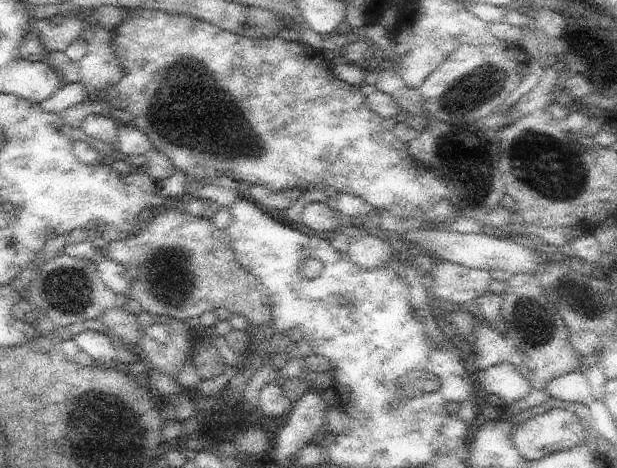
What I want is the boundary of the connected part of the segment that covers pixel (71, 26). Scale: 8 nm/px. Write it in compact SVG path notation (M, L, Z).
M78 17L70 18L68 21L62 21L62 25L56 25L52 18L39 19L33 26L40 34L46 49L51 51L61 51L64 53L66 47L76 41L79 37L87 38L87 34Z

